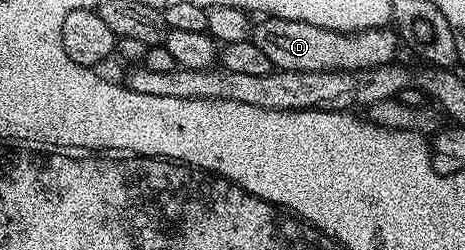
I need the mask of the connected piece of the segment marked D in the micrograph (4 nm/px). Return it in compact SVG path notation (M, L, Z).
M264 16L251 26L250 40L269 58L269 63L279 71L353 71L389 65L396 60L395 52L401 49L396 30L391 27L372 29L348 35L334 33L325 27L313 27L313 23L301 23L297 19Z

